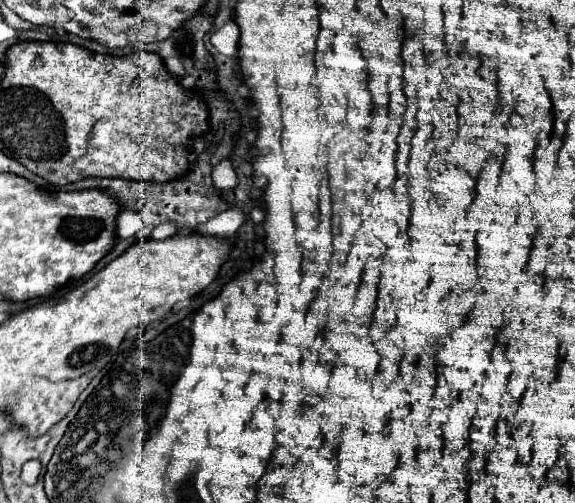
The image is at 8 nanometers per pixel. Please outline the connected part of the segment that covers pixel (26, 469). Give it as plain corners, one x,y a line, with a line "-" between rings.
28,461
28,463
22,467
22,481
28,483
28,485
34,485
36,479
38,479
38,475
40,475
40,471
42,471
40,461

